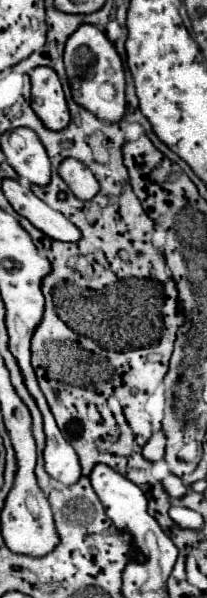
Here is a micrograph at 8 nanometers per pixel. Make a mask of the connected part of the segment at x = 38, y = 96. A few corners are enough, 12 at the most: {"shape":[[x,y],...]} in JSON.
{"shape":[[52,68],[32,78],[32,110],[48,130],[64,130],[70,112]]}

